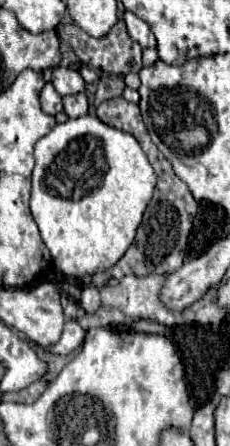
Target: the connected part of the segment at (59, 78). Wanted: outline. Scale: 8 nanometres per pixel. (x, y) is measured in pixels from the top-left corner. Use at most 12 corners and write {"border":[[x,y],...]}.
{"border":[[64,66],[52,70],[52,86],[60,96],[86,90],[82,76]]}

